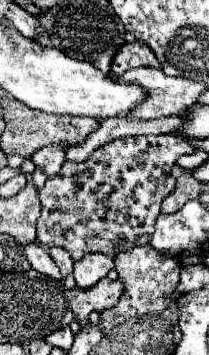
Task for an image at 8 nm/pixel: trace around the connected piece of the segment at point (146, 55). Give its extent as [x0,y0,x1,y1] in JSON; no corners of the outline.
[112,41,160,75]

